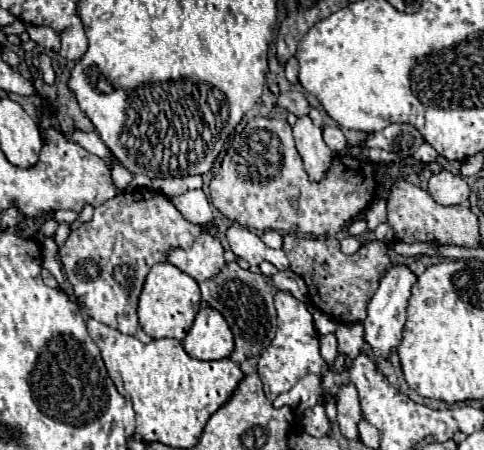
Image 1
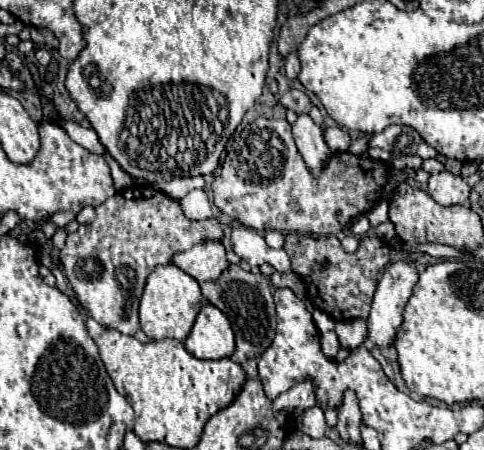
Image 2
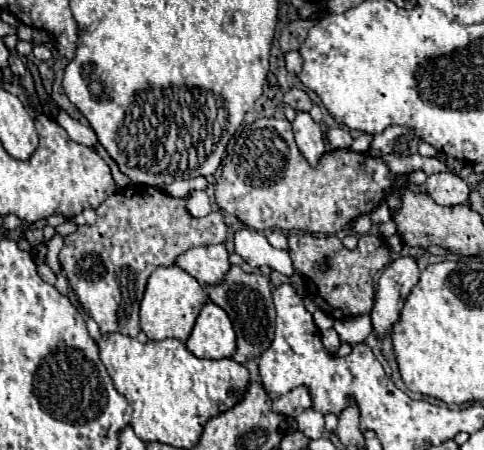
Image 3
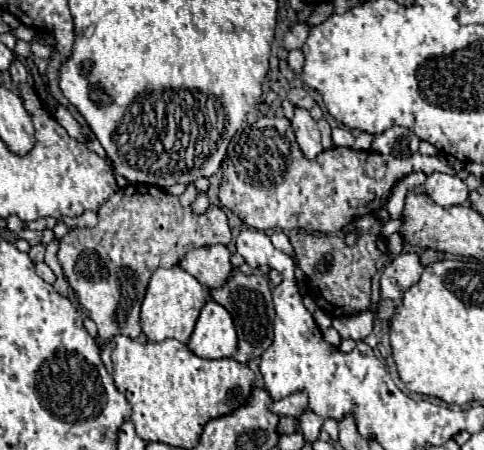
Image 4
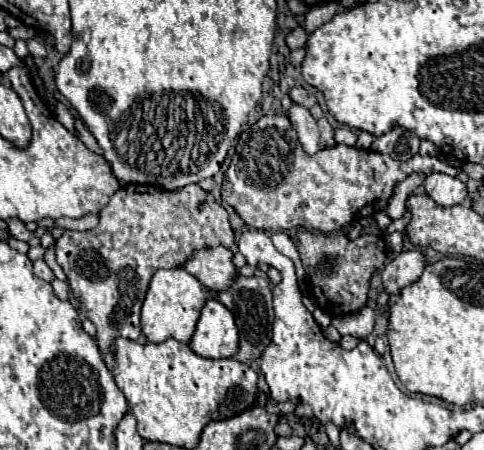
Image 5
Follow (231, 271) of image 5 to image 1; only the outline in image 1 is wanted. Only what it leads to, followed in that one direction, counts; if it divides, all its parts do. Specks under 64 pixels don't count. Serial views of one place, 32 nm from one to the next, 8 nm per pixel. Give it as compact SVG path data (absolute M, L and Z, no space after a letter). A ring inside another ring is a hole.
M202 232L190 248L170 248L166 260L196 282L212 278L226 264L220 240L208 232Z

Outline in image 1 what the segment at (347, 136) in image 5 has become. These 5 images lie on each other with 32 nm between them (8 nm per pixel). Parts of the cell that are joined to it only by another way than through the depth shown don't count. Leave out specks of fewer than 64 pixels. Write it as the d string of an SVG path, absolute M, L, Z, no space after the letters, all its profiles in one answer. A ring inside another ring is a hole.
M324 126L324 142L328 144L328 148L332 150L332 152L340 152L340 150L344 150L346 146L348 146L348 142L346 142L346 138L344 138L344 134L342 134L342 130L340 128L332 128L332 126Z

